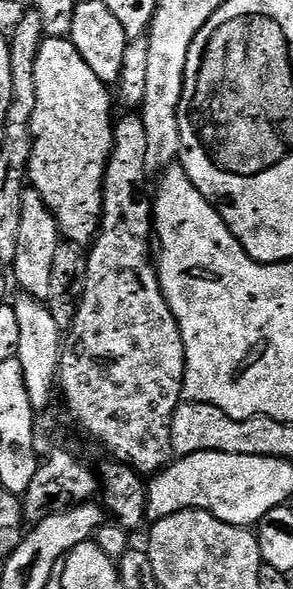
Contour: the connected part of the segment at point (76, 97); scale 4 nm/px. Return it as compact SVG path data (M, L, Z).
M45 37L41 42L35 67L31 78L33 84L33 118L29 121L29 133L33 136L33 146L29 149L29 165L27 164L27 181L39 195L43 203L49 208L58 227L60 236L66 242L72 243L78 247L85 247L97 236L97 231L101 223L101 184L105 182L105 168L109 162L109 152L113 149L113 126L115 116L113 117L113 105L109 102L110 90L106 87L95 73L83 63L79 51L73 46L73 42L63 37Z

